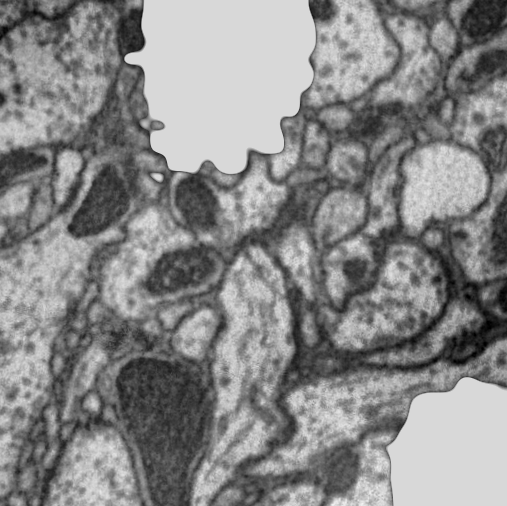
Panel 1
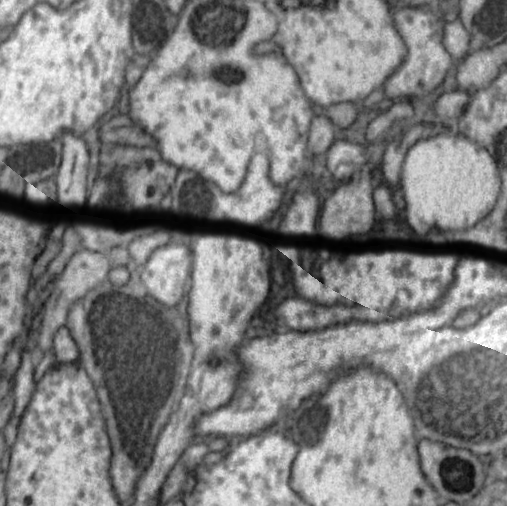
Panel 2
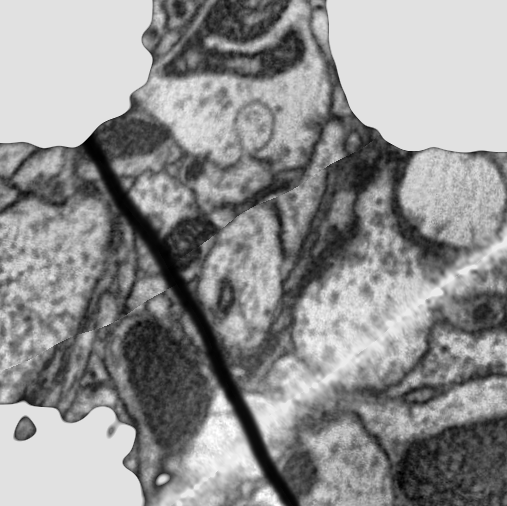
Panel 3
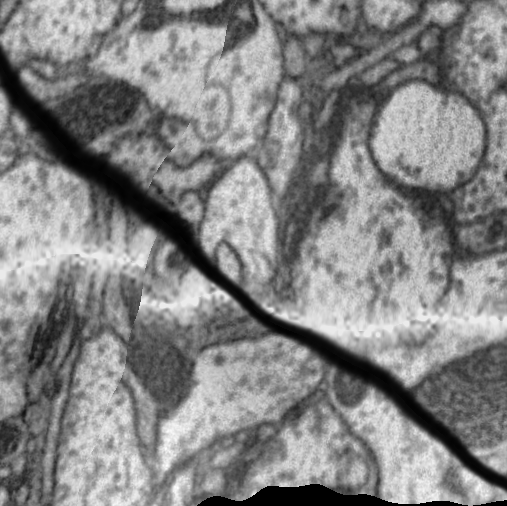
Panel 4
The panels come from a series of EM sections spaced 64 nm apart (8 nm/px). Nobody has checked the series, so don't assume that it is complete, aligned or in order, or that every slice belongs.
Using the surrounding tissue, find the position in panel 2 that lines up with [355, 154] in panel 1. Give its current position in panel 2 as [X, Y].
[361, 155]

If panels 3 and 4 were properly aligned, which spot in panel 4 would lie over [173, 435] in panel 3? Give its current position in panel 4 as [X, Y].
[168, 405]

